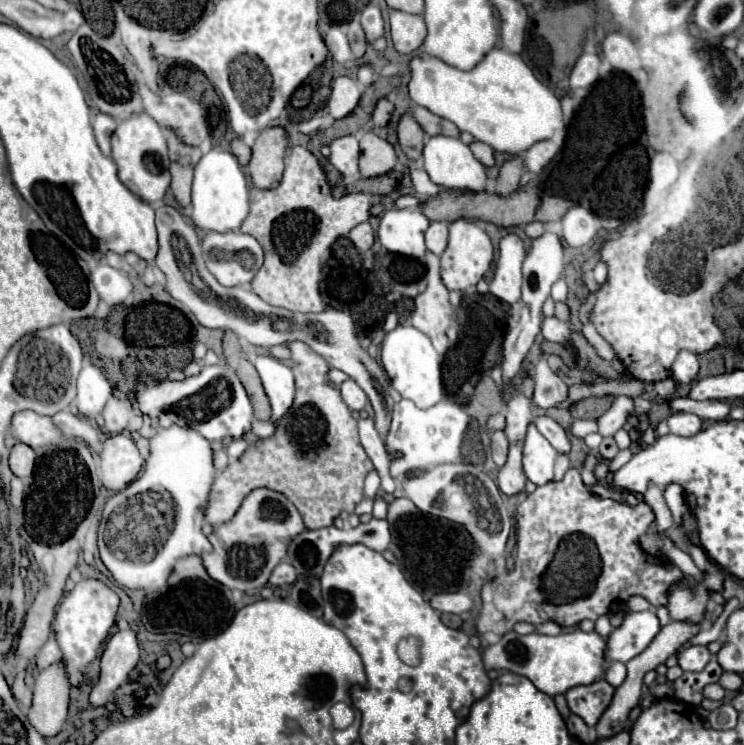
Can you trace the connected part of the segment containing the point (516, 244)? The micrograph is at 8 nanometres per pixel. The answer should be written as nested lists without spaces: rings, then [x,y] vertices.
[[[505,235],[501,239],[499,261],[489,291],[509,305],[521,299],[521,263],[525,255],[525,245],[517,235]]]

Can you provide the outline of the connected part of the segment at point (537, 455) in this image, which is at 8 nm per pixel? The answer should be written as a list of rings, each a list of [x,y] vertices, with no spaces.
[[[531,423],[523,445],[523,469],[527,479],[533,481],[535,485],[549,483],[553,479],[555,457],[557,457],[557,451]]]

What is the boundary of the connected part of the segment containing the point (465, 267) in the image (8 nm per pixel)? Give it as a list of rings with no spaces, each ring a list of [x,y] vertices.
[[[465,219],[453,221],[449,225],[449,245],[441,255],[443,283],[455,291],[473,289],[479,283],[479,279],[487,277],[487,273],[491,271],[491,263],[493,263],[493,243],[489,235],[477,223],[471,223]]]

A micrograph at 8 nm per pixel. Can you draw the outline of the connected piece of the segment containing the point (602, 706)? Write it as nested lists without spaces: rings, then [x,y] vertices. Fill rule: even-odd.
[[[605,679],[593,681],[591,685],[579,685],[573,687],[565,693],[567,705],[575,715],[581,715],[581,719],[593,727],[599,717],[603,715],[603,711],[607,709],[607,705],[613,699],[613,685],[609,685]]]

